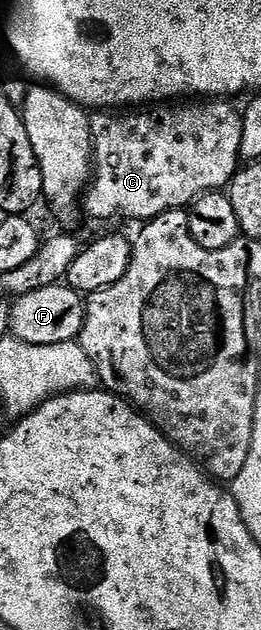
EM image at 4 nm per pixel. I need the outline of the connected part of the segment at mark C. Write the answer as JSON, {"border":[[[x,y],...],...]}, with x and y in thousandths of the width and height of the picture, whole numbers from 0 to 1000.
{"border":[[[751,159],[732,165],[613,165],[594,170],[598,181],[567,178],[460,178],[448,187],[414,187],[372,198],[360,206],[360,281],[314,310],[314,333],[352,346],[536,346],[579,349],[621,343],[655,333],[705,333],[732,329],[755,314],[782,308],[843,305],[885,289],[923,262],[920,237],[927,235],[927,181],[916,173],[889,170],[874,159]]]}

